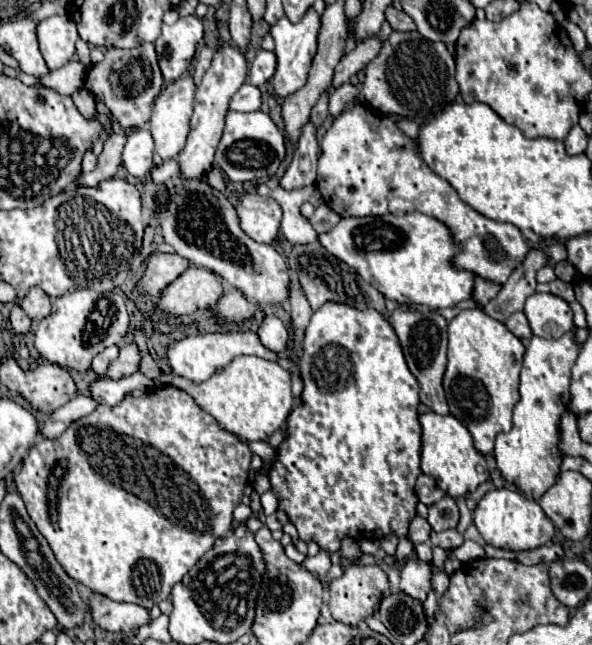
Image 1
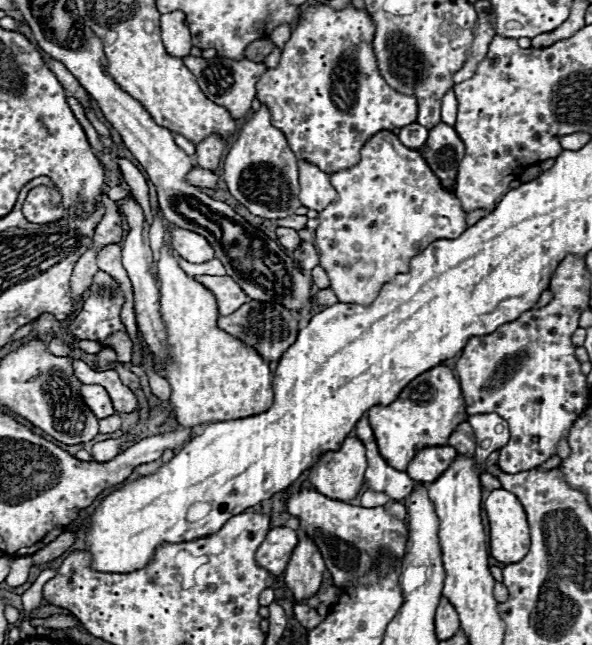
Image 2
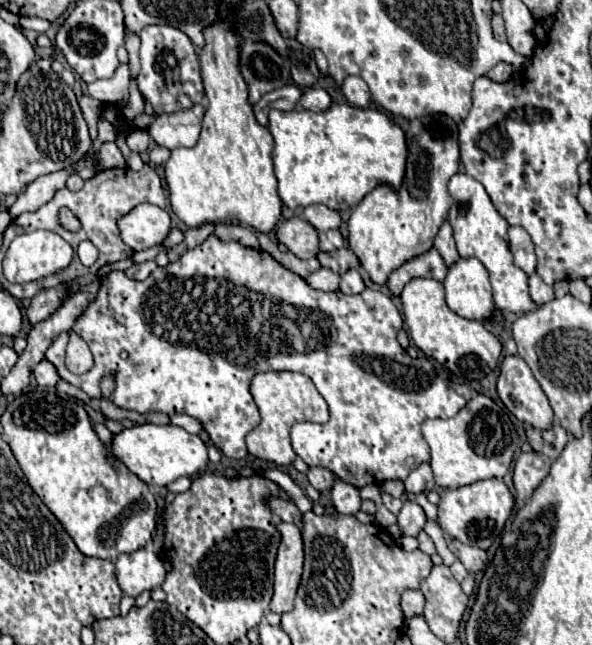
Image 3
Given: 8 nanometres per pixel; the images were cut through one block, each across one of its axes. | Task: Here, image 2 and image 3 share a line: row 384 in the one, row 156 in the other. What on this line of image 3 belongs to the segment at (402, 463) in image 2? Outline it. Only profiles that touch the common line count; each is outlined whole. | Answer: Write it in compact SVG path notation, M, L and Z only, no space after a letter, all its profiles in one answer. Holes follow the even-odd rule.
M444 114L420 116L408 124L406 142L408 158L400 190L378 184L362 198L348 220L350 250L360 258L362 268L374 284L384 284L392 270L430 250L452 206L446 186L460 166L456 122Z

